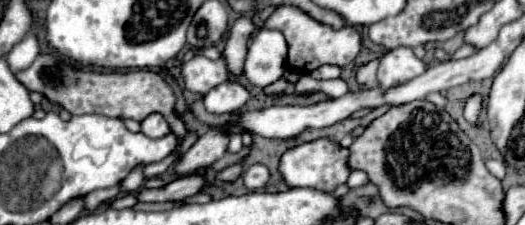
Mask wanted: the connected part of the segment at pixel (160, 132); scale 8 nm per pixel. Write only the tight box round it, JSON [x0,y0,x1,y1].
[142,114,170,138]

